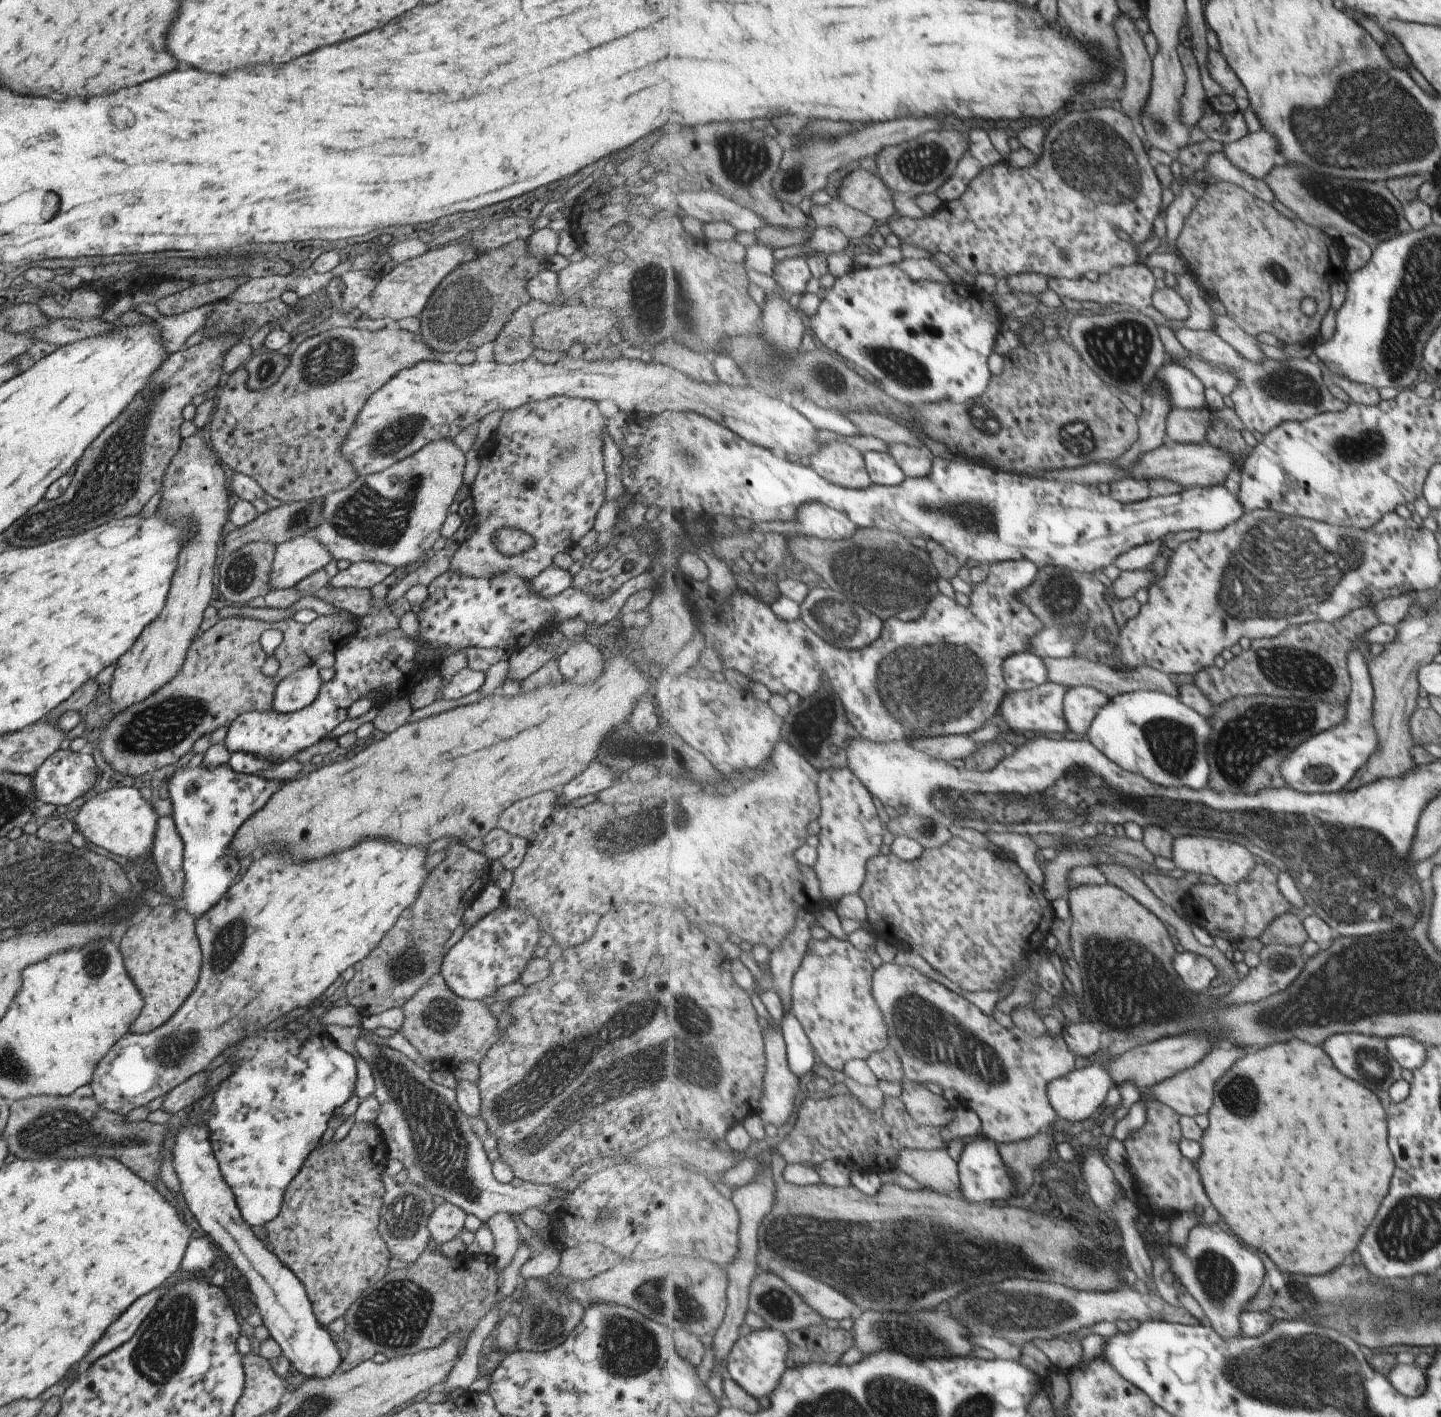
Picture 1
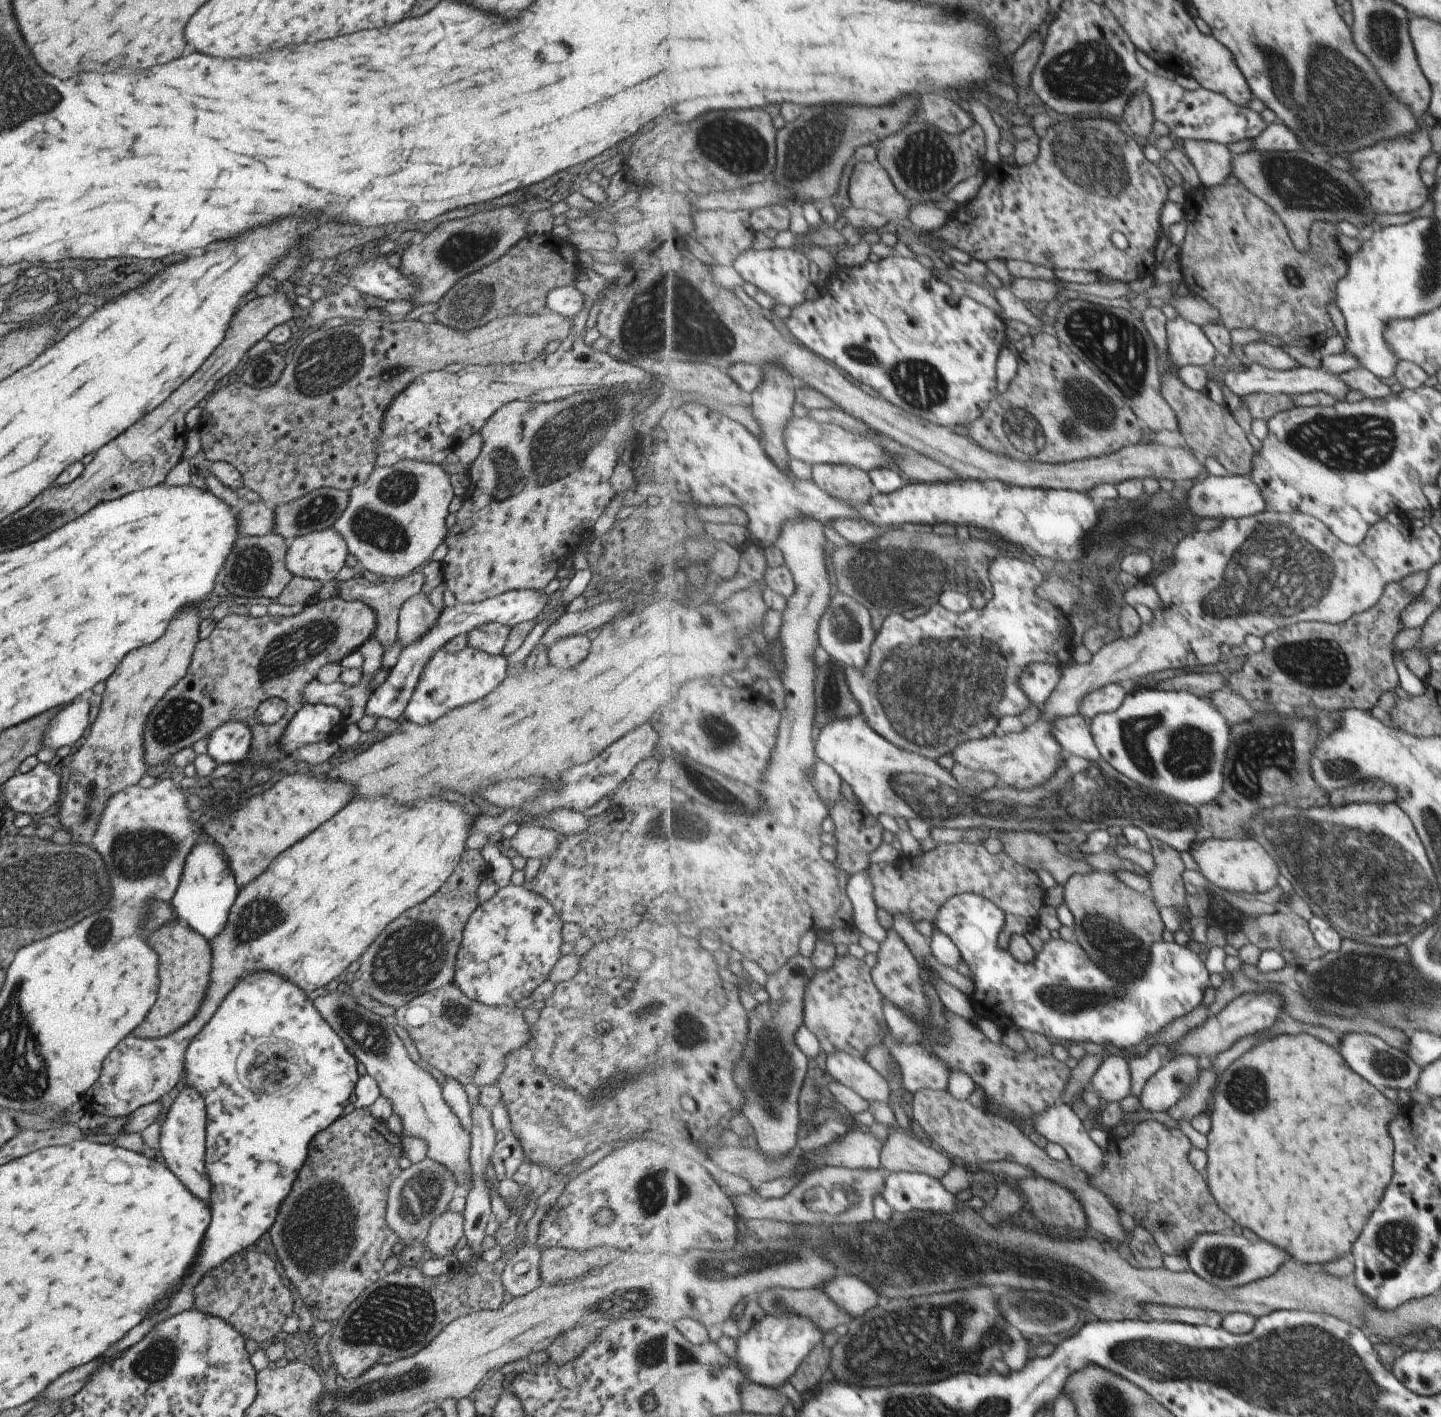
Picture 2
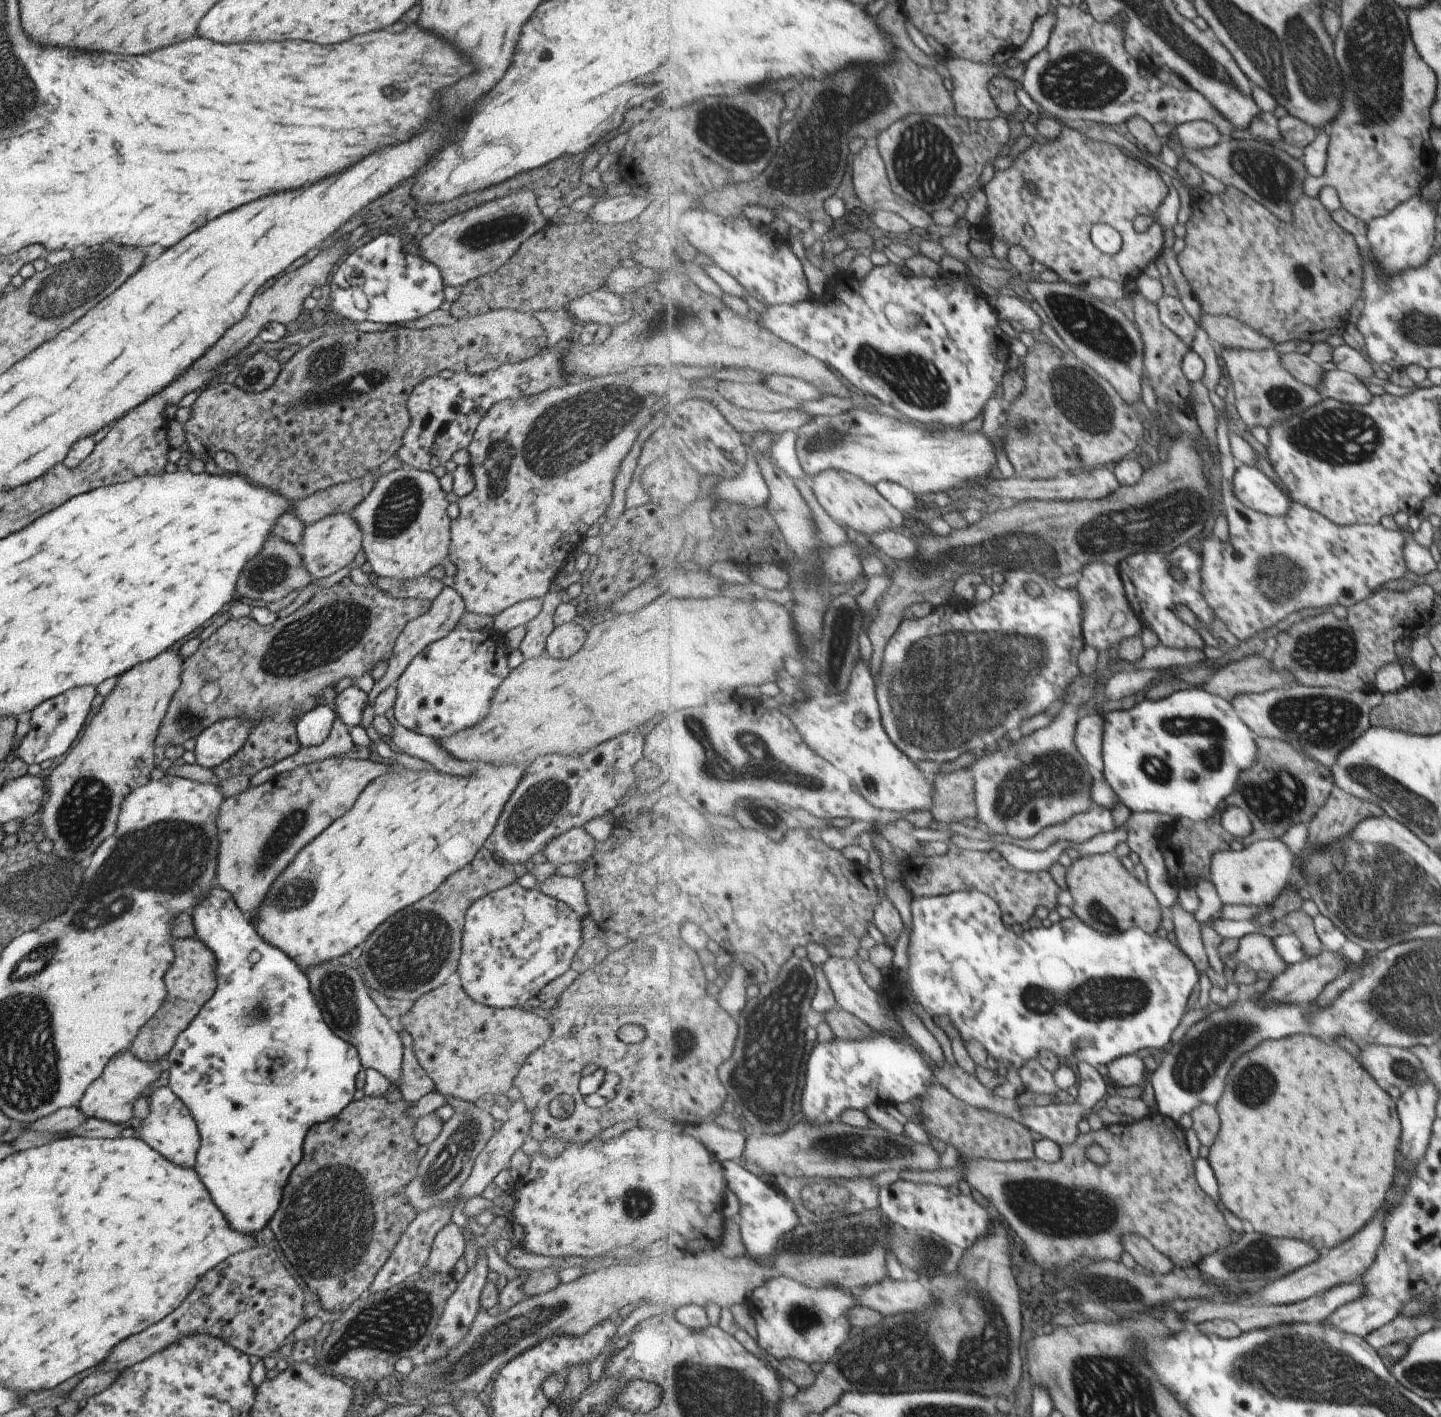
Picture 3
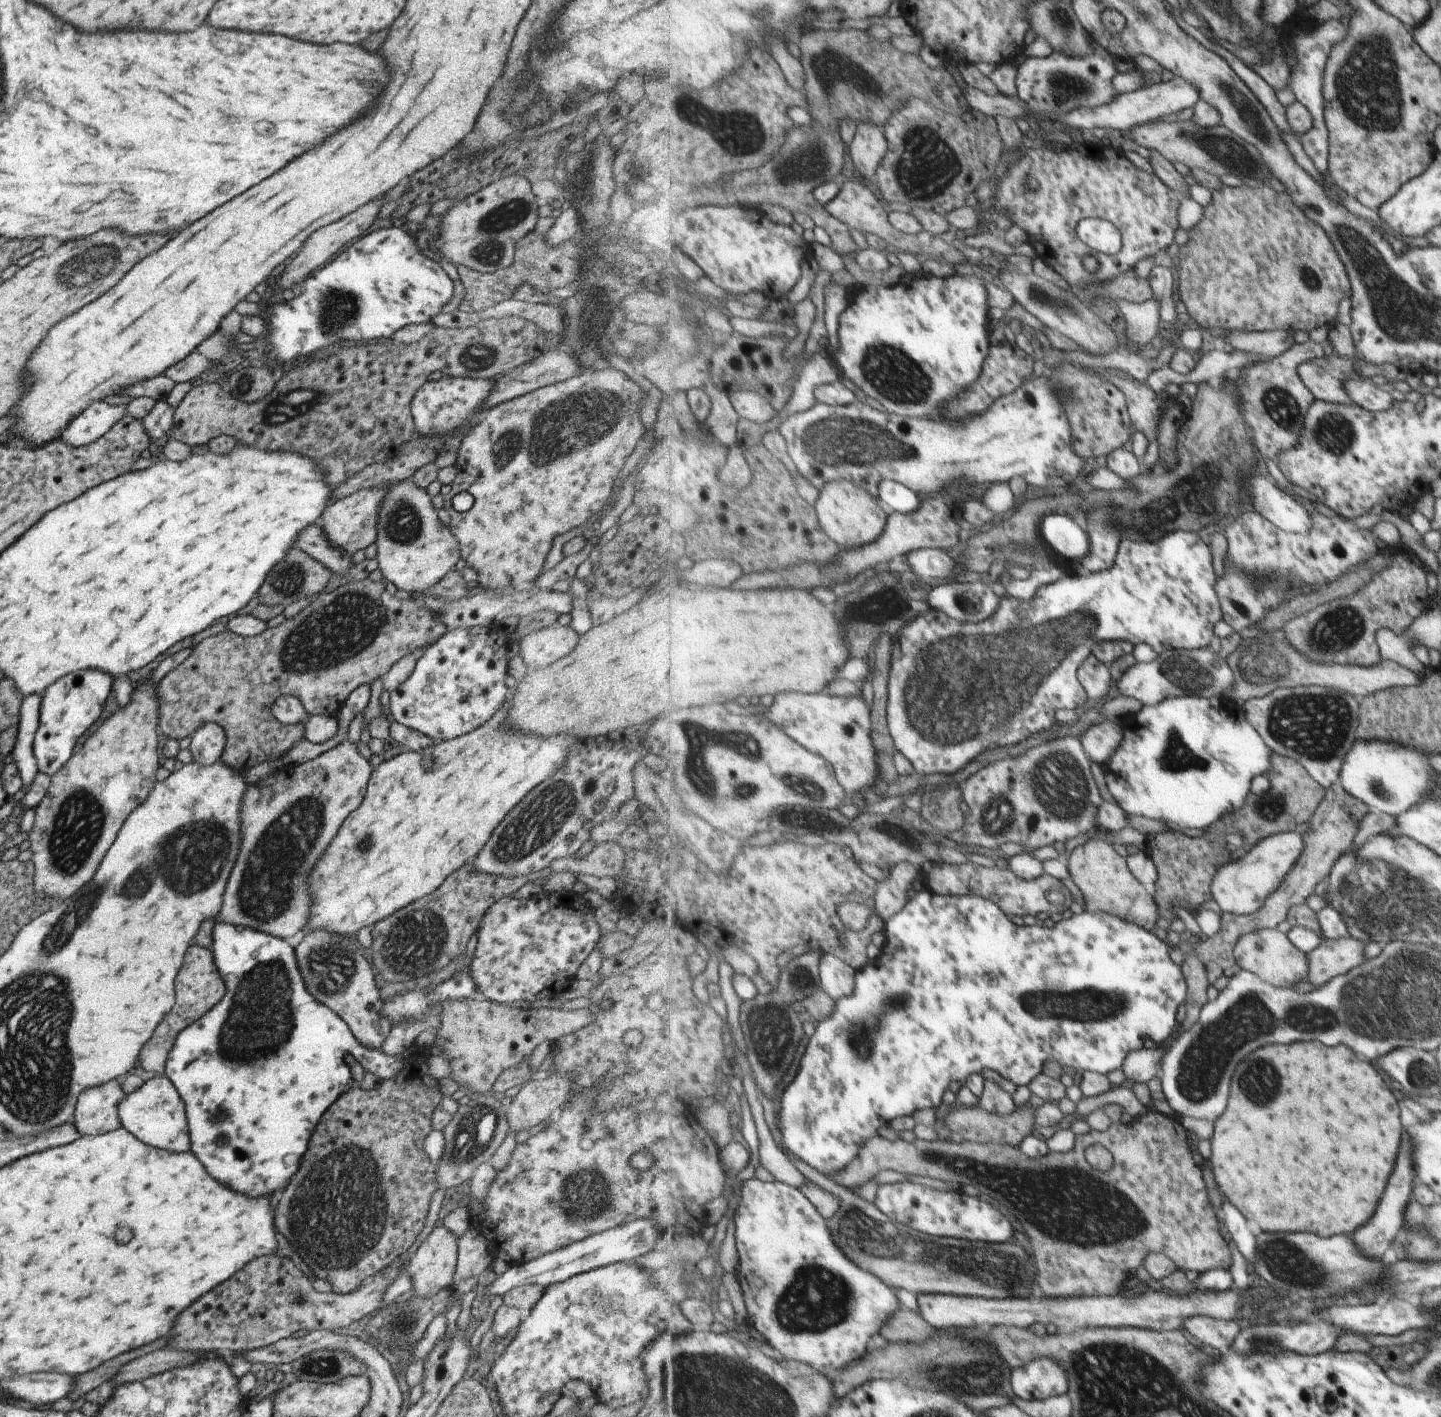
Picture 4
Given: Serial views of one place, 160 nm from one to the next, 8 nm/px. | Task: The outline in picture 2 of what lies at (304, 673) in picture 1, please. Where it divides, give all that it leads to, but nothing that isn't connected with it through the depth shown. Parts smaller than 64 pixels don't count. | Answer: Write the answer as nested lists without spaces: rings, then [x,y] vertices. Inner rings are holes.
[[[370,636],[358,650],[367,657],[368,662],[363,666],[362,680],[356,686],[344,686],[342,682],[332,684],[321,684],[317,679],[308,682],[306,690],[302,690],[302,700],[305,704],[324,704],[338,706],[338,710],[342,712],[344,718],[354,724],[360,722],[360,718],[366,714],[366,702],[375,691],[370,682],[374,678],[374,674],[380,670],[382,664],[377,658],[384,655],[384,648],[376,636]]]

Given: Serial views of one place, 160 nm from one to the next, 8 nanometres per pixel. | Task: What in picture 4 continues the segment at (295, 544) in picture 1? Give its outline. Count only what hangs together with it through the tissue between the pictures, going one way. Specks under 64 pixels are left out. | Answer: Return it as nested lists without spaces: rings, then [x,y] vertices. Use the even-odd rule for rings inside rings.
[[[366,489],[356,491],[347,497],[330,502],[320,516],[319,523],[325,537],[333,547],[339,551],[356,554],[358,550],[365,549],[376,540],[377,518],[381,500],[387,495],[388,489]]]

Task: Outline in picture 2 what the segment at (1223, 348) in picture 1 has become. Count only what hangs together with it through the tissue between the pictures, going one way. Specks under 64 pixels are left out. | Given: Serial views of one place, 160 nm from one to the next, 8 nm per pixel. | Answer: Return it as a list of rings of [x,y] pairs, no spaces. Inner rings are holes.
[[[1183,315],[1167,324],[1169,332],[1169,354],[1178,369],[1186,365],[1212,366],[1219,348],[1210,340],[1202,325]]]

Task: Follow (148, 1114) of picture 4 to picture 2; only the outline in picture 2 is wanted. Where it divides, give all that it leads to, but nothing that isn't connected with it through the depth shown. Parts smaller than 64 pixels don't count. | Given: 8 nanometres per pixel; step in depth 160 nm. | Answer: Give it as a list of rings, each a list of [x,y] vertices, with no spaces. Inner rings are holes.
[[[186,1087],[173,1101],[168,1100],[166,1117],[160,1130],[160,1154],[169,1170],[202,1202],[210,1204],[210,1182],[206,1176],[206,1108],[198,1090]]]

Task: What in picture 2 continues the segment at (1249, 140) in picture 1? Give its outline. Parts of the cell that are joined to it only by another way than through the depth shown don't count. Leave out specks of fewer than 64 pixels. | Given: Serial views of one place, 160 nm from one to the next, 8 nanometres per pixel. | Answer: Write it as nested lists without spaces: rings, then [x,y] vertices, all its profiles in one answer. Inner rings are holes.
[[[1272,123],[1260,137],[1253,141],[1250,151],[1299,152],[1302,149],[1303,144],[1300,139],[1286,123]]]

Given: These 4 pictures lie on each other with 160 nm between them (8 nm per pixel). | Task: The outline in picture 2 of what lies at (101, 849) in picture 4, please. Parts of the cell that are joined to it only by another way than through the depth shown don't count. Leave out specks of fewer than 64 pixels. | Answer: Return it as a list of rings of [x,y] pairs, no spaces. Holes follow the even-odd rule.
[[[199,608],[184,610],[166,634],[152,642],[150,646],[140,646],[132,650],[106,680],[106,690],[102,696],[102,705],[96,722],[90,728],[86,742],[78,750],[73,750],[72,772],[66,786],[62,804],[56,813],[63,830],[71,836],[72,844],[90,846],[98,822],[102,820],[106,802],[114,794],[136,786],[148,772],[146,746],[144,746],[144,726],[148,714],[184,676],[186,676],[194,648],[199,642]]]

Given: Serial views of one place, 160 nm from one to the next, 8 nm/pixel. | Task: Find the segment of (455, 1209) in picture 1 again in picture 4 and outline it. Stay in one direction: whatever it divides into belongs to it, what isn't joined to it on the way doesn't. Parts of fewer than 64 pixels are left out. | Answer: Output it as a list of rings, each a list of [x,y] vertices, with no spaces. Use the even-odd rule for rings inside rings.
[[[438,1223],[433,1228],[428,1237],[418,1246],[414,1258],[409,1261],[407,1274],[412,1276],[413,1288],[411,1293],[415,1297],[432,1297],[440,1289],[444,1289],[453,1284],[454,1273],[457,1267],[458,1237]]]

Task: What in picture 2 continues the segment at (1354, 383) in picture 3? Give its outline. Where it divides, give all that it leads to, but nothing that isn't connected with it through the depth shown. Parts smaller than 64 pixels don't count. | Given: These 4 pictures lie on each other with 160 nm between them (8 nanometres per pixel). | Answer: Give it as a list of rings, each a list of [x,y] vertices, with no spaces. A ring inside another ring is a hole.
[[[1253,363],[1250,368],[1235,368],[1225,376],[1225,384],[1239,397],[1244,398],[1254,392],[1270,392],[1281,395],[1284,393],[1299,395],[1316,391],[1329,392],[1338,401],[1344,401],[1349,386],[1338,378],[1338,375],[1326,372],[1322,368],[1294,367],[1289,371],[1275,371],[1258,363]]]

